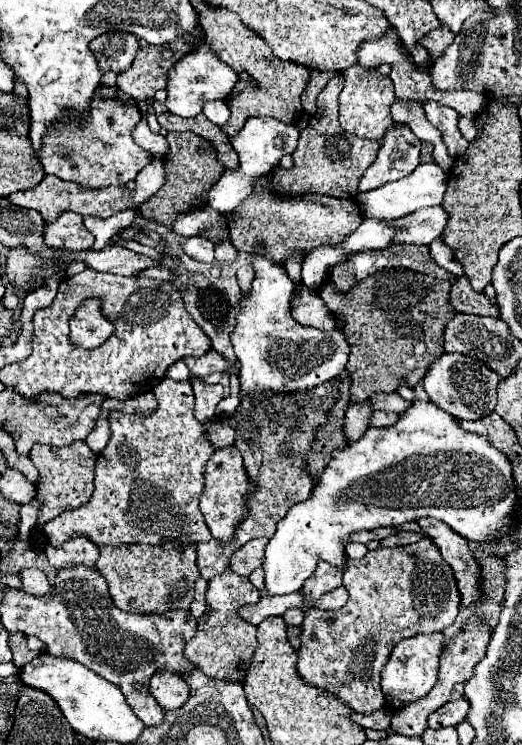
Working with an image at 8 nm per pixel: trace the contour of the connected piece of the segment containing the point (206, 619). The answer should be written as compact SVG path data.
M227 568L223 574L209 580L207 590L207 610L197 620L197 634L185 646L185 658L189 658L203 674L213 680L229 680L243 682L249 670L249 662L253 660L253 650L257 648L257 626L239 618L239 610L243 606L253 606L261 600L259 590L249 582L249 578L235 574Z

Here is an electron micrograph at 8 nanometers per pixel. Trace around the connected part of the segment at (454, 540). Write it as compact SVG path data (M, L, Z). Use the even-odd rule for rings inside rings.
M419 518L417 524L421 526L423 534L429 536L443 560L453 568L457 588L461 594L461 606L479 604L481 600L481 568L475 562L473 552L467 546L467 540L457 536L445 522L437 518Z

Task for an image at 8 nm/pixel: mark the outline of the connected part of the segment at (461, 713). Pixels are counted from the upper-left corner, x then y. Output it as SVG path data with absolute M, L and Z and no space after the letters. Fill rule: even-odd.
M459 698L455 702L447 702L439 710L435 710L429 716L429 728L443 728L443 726L457 726L465 720L469 710L469 702L465 698Z

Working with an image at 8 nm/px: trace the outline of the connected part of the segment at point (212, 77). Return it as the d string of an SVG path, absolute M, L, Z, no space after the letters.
M201 40L195 52L183 56L179 64L171 68L169 84L167 84L169 96L165 100L165 106L171 114L179 114L181 118L191 118L201 114L205 102L225 100L233 92L235 84L237 84L237 74L209 50L205 40Z

